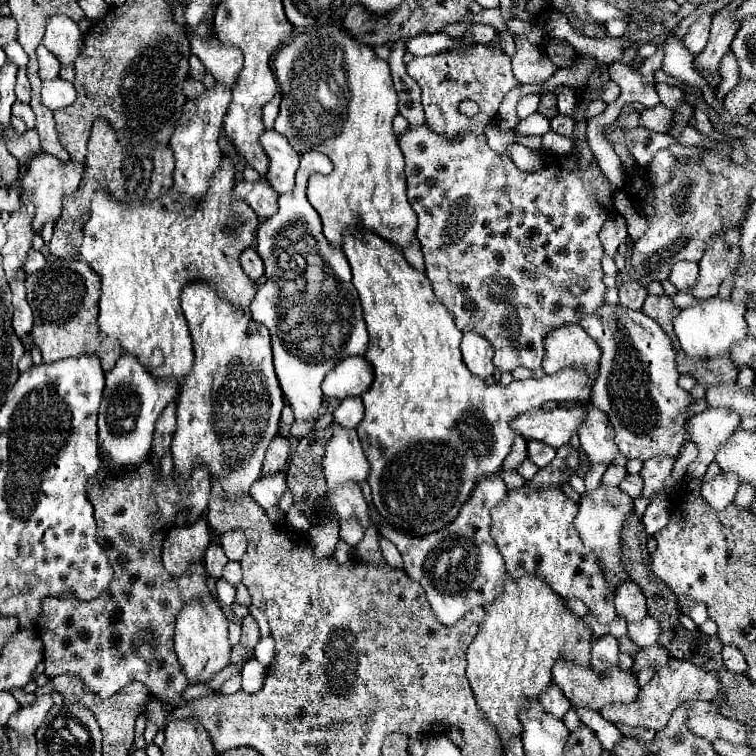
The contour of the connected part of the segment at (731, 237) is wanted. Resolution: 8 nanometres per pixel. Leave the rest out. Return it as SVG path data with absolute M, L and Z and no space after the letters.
M740 227L726 229L726 233L716 233L706 247L706 253L700 259L700 277L698 283L690 289L690 293L698 299L714 297L718 293L720 283L726 277L732 277L738 271L740 257Z

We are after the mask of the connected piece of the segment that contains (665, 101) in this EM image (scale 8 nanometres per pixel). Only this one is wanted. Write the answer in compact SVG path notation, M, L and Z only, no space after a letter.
M658 83L656 85L656 91L660 95L660 103L672 111L676 111L678 105L684 103L684 97L682 97L682 89L678 87L672 87L672 85L664 85L664 83Z

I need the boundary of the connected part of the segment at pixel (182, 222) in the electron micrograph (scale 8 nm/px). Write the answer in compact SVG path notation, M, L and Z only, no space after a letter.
M222 159L220 171L194 213L188 213L172 189L160 199L136 207L122 207L104 191L94 193L90 219L84 225L80 253L102 281L100 333L116 339L122 351L134 355L148 373L158 379L176 379L178 387L192 369L192 341L180 309L182 287L190 281L204 281L242 311L248 309L256 293L256 285L242 271L238 255L254 241L258 217L234 197L232 187L234 165L230 159Z

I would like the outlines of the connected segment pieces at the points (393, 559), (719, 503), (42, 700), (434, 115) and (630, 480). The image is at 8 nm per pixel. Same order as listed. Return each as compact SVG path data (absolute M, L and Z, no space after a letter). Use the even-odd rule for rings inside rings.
M380 539L380 549L382 549L382 553L384 553L384 559L386 559L386 563L390 565L390 567L394 567L394 569L402 569L402 557L400 557L400 553L398 553L398 549L388 541L388 539Z
M722 471L712 481L702 483L700 495L714 511L722 511L734 501L738 485L740 485L740 479L734 473L724 473Z
M42 695L42 697L36 699L34 705L20 707L20 711L14 713L8 719L6 727L12 729L12 731L16 731L22 737L32 737L38 731L38 727L42 725L42 721L44 721L44 717L46 717L46 713L48 713L50 707L52 707L50 695Z
M470 45L470 49L466 51L450 51L450 53L438 53L434 57L414 57L408 65L408 75L420 85L422 89L422 105L424 105L424 113L426 113L426 125L436 131L436 133L446 133L450 139L462 135L464 131L478 131L484 133L484 127L488 125L490 119L496 119L496 111L504 99L504 95L512 89L518 87L520 83L516 81L512 67L510 67L510 59L504 53L494 53L492 45ZM464 99L472 99L480 105L480 113L474 117L466 117L458 111L458 103Z
M626 475L626 479L620 483L620 489L624 491L624 493L628 493L630 497L640 497L640 493L642 493L642 479L640 479L640 475Z

